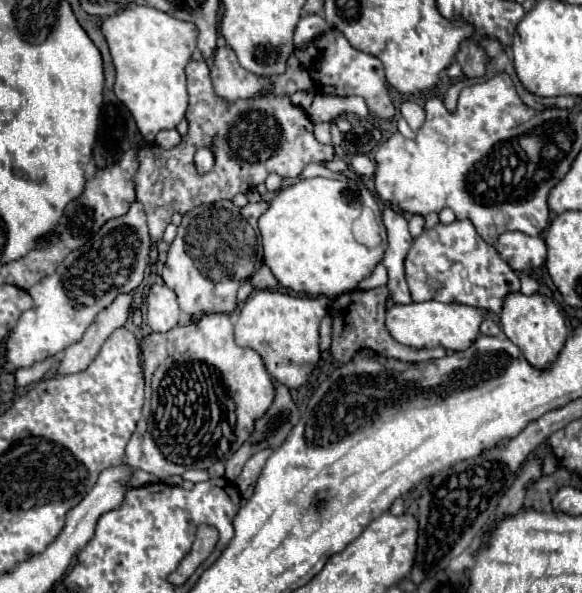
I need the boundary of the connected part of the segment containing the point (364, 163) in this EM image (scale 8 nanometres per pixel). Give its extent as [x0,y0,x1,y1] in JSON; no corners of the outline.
[352,154,374,178]

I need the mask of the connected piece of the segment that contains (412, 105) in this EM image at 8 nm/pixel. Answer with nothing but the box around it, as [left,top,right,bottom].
[400,102,426,132]

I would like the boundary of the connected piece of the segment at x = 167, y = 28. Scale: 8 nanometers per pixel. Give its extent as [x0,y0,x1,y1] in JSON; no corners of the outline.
[102,6,198,142]

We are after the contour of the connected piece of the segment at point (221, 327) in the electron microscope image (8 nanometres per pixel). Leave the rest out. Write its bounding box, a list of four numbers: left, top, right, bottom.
[126,314,276,480]

